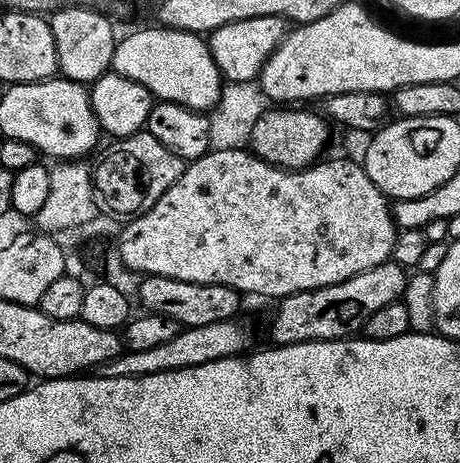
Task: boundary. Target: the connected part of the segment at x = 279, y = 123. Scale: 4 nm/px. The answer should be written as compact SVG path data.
M270 107L266 110L264 114L258 119L258 121L254 125L254 130L251 131L250 139L248 141L248 148L255 154L256 157L262 157L264 161L267 163L271 163L272 165L278 165L281 169L303 169L306 165L312 165L314 162L318 160L322 156L321 153L325 149L325 144L329 141L329 129L331 130L331 125L328 120L320 112L314 111L312 113L312 108L309 107Z

